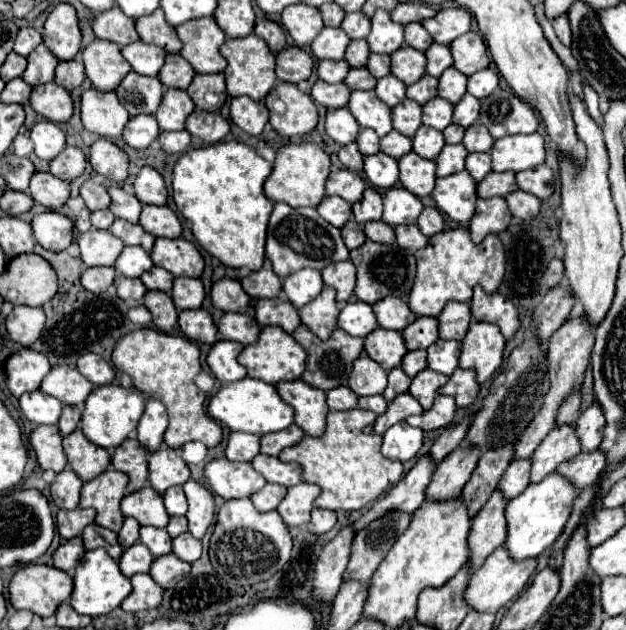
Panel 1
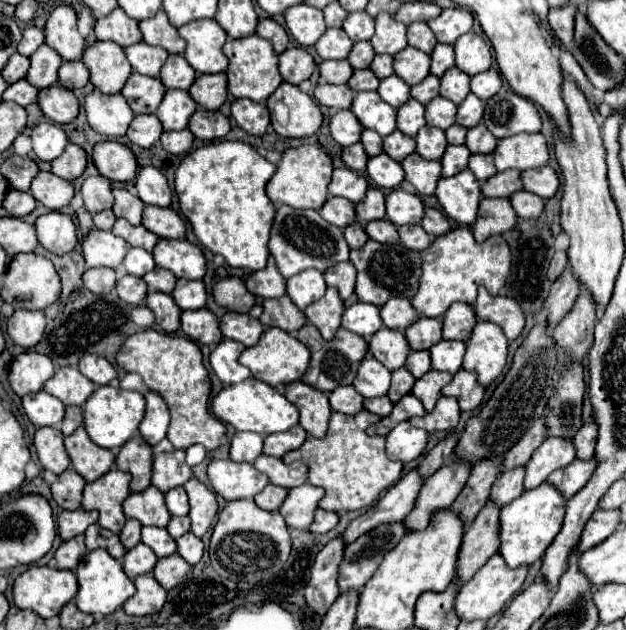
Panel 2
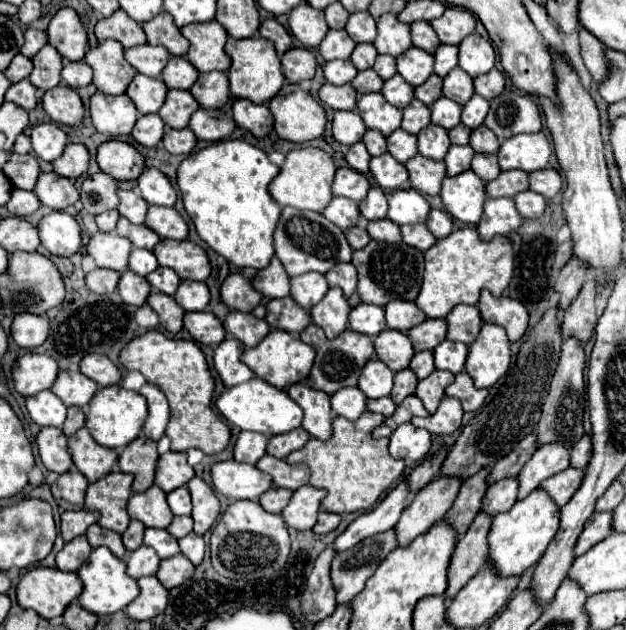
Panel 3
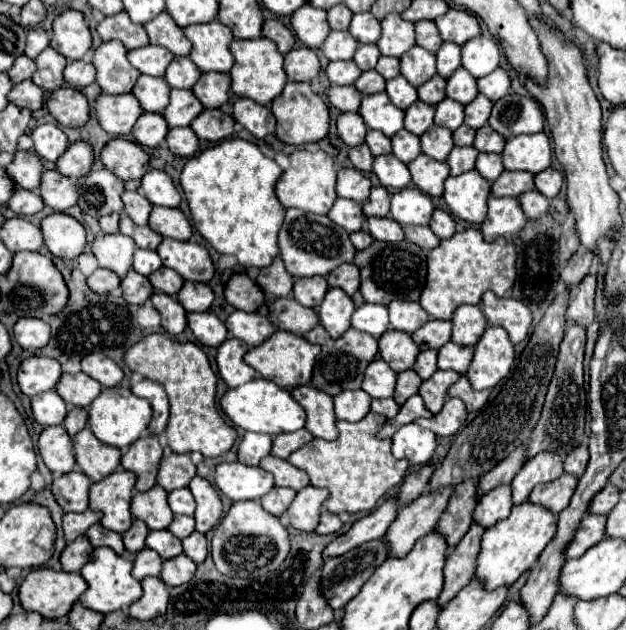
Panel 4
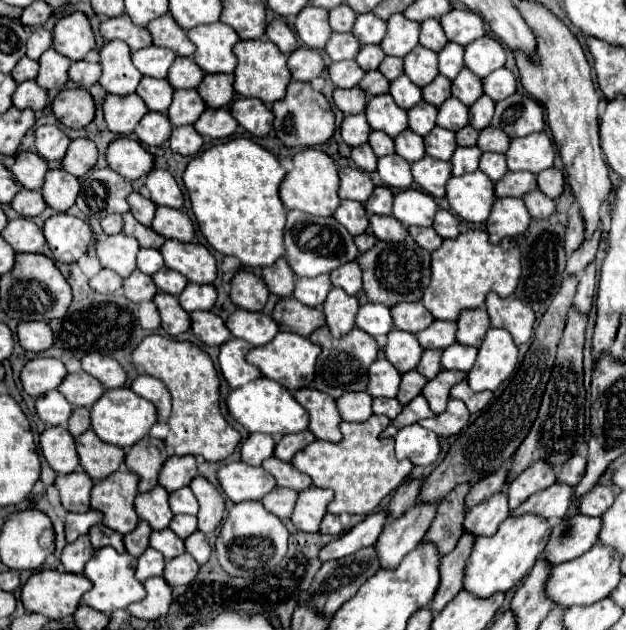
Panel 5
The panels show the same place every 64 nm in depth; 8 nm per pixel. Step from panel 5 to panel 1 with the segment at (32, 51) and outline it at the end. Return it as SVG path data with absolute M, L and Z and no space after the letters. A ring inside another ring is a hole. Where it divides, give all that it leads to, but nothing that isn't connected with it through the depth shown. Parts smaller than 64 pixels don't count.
M24 26L18 30L18 34L14 38L14 52L20 56L28 56L40 42L42 42L42 36L34 28Z

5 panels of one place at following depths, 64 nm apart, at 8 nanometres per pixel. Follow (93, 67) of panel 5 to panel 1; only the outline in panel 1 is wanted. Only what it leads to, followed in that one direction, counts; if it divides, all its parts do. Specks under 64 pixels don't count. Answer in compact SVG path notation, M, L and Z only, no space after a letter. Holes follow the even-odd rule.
M70 60L70 62L60 62L60 64L56 66L56 78L54 78L54 82L56 82L58 86L66 88L66 90L78 88L84 78L86 78L84 66L78 64L78 62L74 62L74 60Z

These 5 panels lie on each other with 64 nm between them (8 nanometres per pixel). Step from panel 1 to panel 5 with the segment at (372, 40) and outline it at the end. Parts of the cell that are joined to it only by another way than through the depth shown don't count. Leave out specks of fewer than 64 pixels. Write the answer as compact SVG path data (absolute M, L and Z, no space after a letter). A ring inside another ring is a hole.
M392 14L386 22L386 36L382 40L382 50L388 56L406 56L414 46L418 46L420 24L406 20L402 14Z

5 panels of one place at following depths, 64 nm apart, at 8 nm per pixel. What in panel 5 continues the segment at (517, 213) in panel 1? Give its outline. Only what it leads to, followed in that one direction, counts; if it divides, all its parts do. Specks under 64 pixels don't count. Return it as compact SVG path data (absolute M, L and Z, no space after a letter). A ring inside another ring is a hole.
M532 190L522 196L528 212L532 218L546 218L554 212L554 200L544 196L540 190Z

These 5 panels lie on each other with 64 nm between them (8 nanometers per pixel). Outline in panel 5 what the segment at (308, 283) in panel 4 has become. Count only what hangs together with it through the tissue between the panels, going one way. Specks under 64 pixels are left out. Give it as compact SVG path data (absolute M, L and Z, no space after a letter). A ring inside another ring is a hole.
M316 276L316 278L298 278L294 288L294 298L306 306L320 308L326 300L326 294L330 292L332 284L328 276Z

